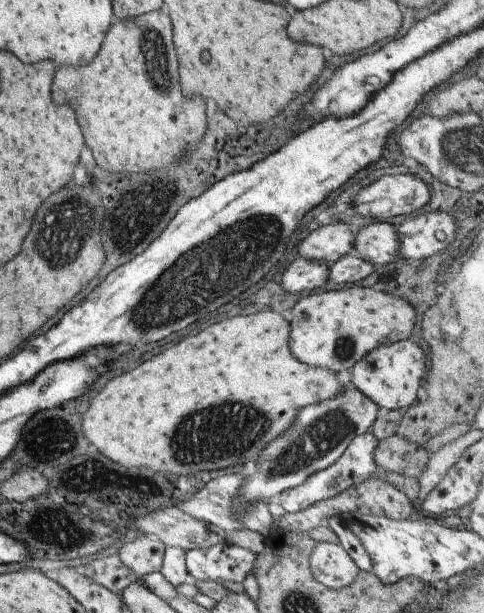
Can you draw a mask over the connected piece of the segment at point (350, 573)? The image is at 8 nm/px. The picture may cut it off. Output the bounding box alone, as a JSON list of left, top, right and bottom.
[310,543,361,590]

